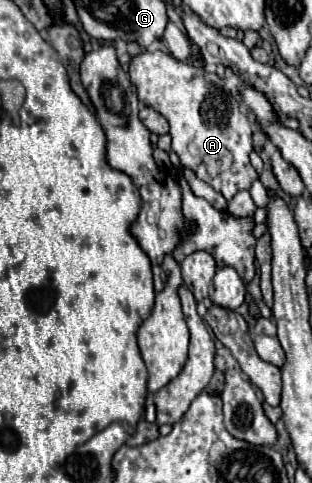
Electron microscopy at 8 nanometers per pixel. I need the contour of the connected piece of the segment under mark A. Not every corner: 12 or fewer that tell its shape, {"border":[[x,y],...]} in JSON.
{"border":[[133,56],[139,102],[183,168],[225,200],[259,178],[247,116],[217,74]]}

